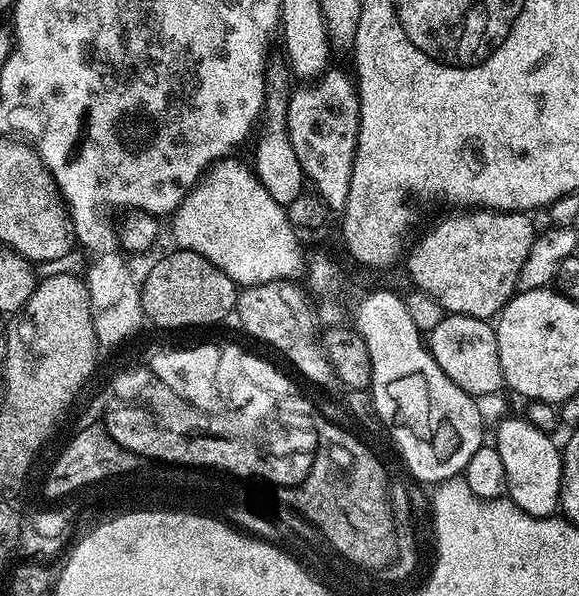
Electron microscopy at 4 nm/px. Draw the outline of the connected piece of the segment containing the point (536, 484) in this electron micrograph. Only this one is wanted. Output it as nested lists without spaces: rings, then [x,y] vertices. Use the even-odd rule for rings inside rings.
[[[503,419],[499,428],[495,431],[493,445],[497,453],[501,453],[501,462],[505,464],[505,481],[507,482],[507,495],[512,503],[516,503],[521,510],[538,519],[545,519],[554,516],[560,510],[559,490],[563,484],[563,456],[560,444],[551,440],[548,432],[537,429],[526,419]]]

